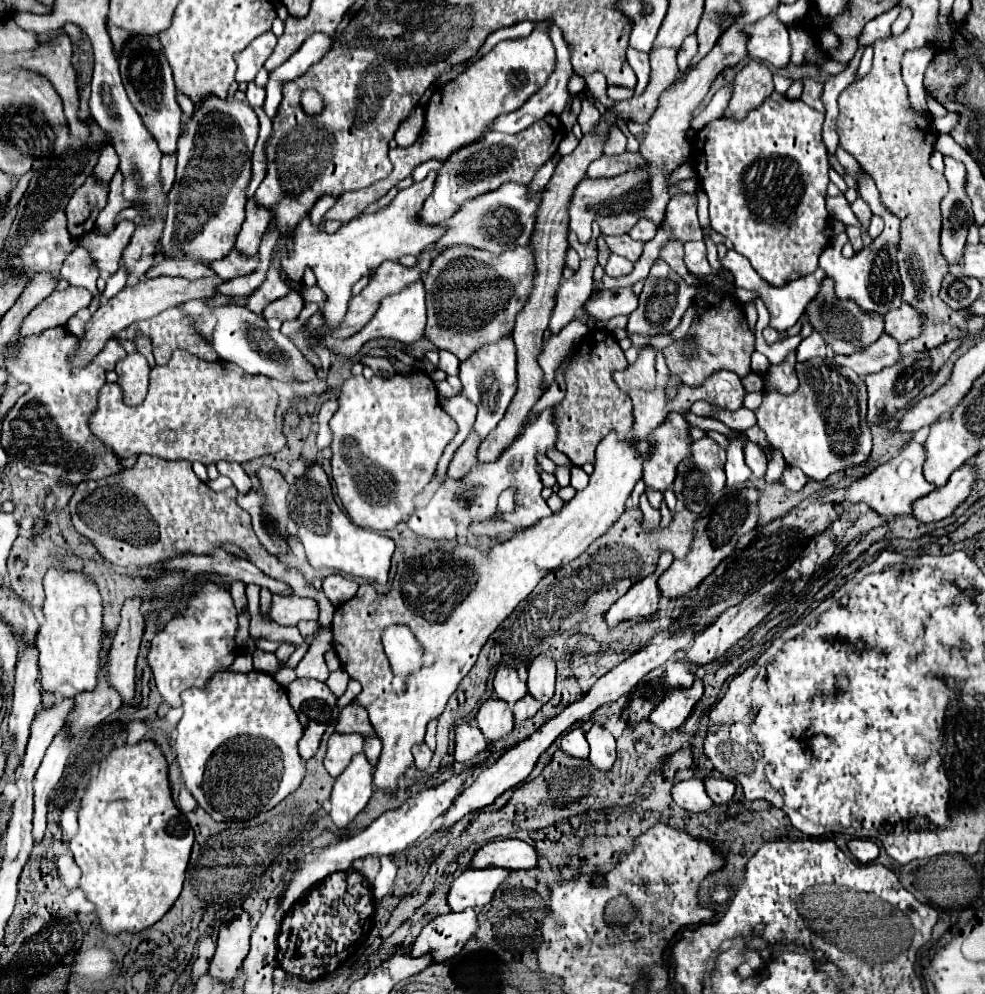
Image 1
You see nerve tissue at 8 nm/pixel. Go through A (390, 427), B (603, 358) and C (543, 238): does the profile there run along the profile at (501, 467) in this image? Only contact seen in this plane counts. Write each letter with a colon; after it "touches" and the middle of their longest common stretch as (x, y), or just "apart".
A: touches (410, 514)
B: touches (557, 426)
C: touches (506, 448)

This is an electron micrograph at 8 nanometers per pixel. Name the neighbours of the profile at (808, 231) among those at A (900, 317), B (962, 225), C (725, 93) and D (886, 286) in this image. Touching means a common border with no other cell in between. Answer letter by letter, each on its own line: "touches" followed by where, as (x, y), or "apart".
A: apart
B: apart
C: touches (708, 123)
D: touches (823, 251)

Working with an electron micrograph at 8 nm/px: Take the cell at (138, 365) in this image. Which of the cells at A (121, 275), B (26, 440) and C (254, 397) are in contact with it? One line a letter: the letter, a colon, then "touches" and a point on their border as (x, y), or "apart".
A: apart
B: touches (118, 360)
C: touches (145, 395)

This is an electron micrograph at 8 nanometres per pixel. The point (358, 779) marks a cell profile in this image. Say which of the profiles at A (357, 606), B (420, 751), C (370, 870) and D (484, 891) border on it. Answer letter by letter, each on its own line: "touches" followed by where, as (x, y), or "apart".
A: touches (372, 778)
B: apart
C: apart
D: apart

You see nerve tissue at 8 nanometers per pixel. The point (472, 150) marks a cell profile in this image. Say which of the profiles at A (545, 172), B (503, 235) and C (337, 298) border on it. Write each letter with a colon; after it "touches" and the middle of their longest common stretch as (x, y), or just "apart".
A: touches (541, 165)
B: touches (484, 193)
C: touches (424, 202)

